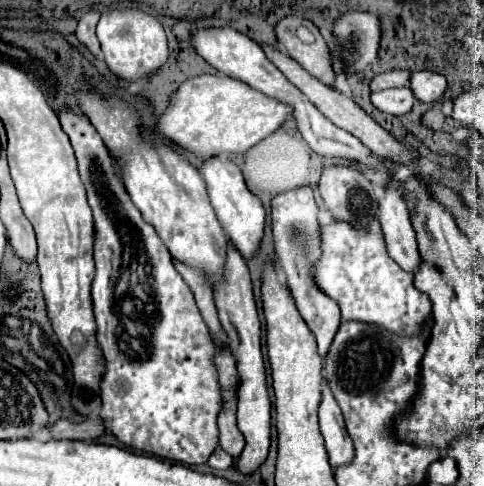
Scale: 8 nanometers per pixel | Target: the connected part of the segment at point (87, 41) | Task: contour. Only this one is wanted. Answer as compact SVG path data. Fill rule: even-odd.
M89 10L89 12L85 12L81 18L79 18L79 24L77 24L77 38L95 54L95 56L99 56L101 54L101 50L99 50L99 40L97 40L97 36L95 36L95 26L97 26L97 22L99 22L99 10Z

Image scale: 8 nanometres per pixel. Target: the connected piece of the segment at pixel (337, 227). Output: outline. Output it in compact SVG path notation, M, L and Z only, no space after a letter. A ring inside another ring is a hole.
M331 220L321 226L321 256L311 270L313 284L339 304L341 322L365 322L387 328L399 336L413 336L431 314L431 300L413 284L413 274L405 272L385 248L385 238L377 220L355 228L345 220Z

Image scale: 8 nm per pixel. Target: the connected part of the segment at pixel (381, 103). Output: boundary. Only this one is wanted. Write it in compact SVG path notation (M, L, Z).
M401 86L401 88L387 88L381 92L373 92L371 102L381 112L401 116L401 114L407 114L411 110L415 96L413 96L409 86Z

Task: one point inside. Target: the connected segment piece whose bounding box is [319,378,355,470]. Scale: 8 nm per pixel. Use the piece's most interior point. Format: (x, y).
(339, 447)

